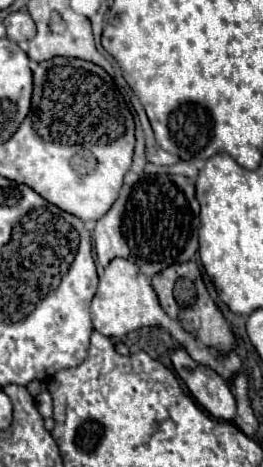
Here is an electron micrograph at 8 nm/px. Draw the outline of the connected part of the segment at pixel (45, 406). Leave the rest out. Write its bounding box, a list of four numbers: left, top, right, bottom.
[36,391,52,419]

